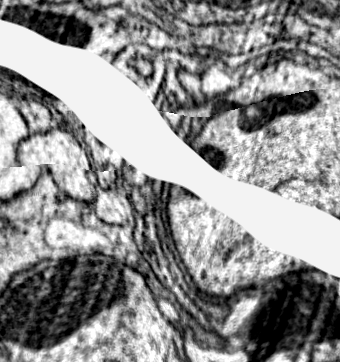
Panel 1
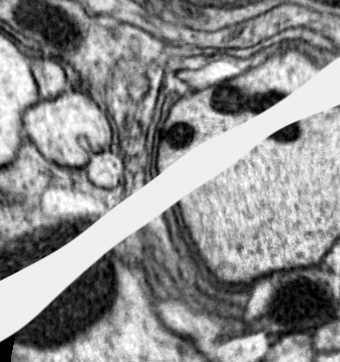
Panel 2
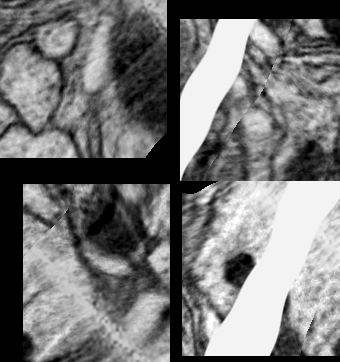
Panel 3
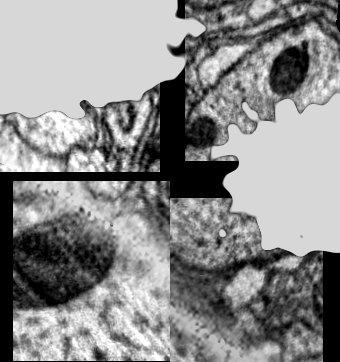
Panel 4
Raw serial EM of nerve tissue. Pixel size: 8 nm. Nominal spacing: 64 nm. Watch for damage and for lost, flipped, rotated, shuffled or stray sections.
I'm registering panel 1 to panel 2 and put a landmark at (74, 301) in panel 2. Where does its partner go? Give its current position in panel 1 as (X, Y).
(76, 294)

